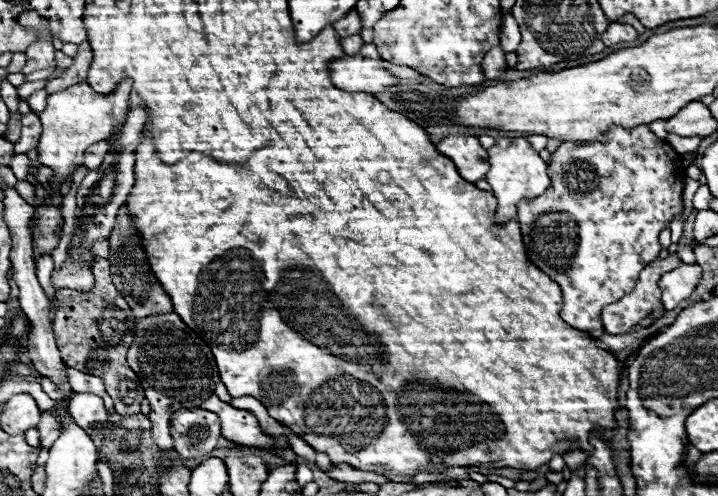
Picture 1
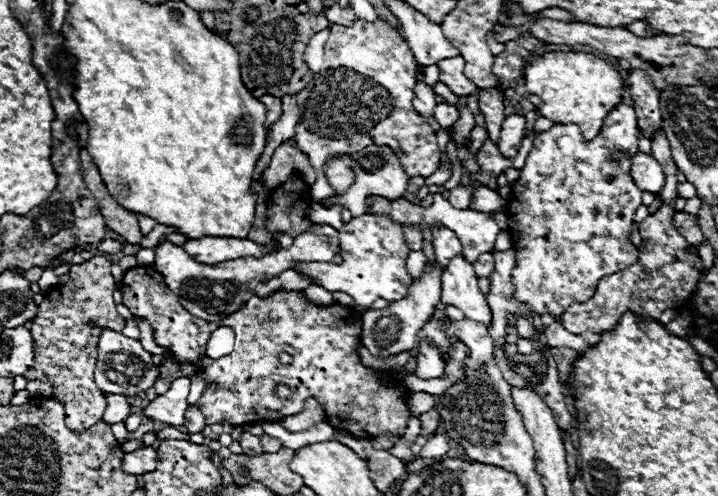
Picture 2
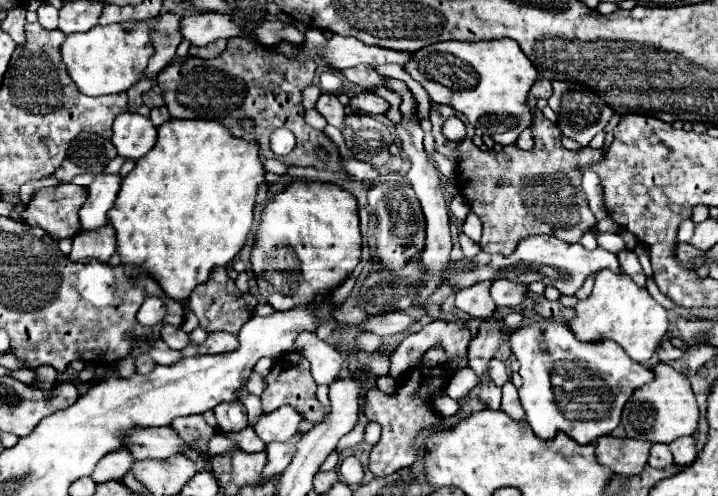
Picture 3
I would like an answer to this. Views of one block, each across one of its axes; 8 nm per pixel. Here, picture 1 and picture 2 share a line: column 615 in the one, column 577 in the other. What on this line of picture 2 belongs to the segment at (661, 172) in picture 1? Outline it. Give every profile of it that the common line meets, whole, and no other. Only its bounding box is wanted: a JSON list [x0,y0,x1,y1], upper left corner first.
[506,104,642,318]

